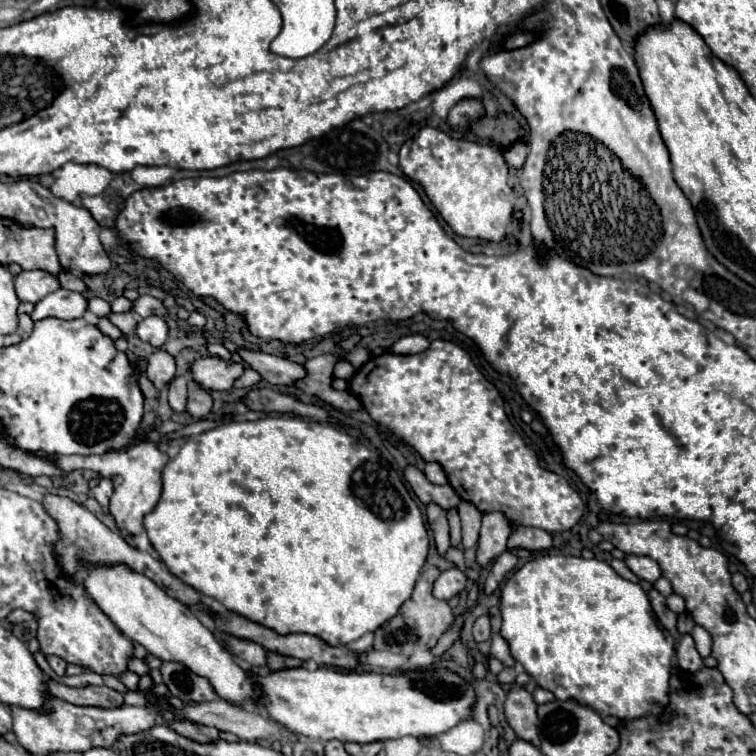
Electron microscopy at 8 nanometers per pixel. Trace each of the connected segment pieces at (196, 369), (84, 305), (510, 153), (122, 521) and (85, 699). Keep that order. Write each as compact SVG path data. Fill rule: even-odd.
M218 356L200 358L190 368L192 378L206 390L230 390L244 374L244 366L240 362L226 362Z
M58 288L56 292L44 296L36 304L30 316L32 320L42 320L48 316L62 318L62 320L74 320L74 318L82 318L86 310L88 310L88 300L84 298L84 294Z
M516 141L511 146L506 148L503 155L509 166L520 168L523 166L528 155L527 145L520 141Z
M148 440L140 442L140 444L134 444L134 446L128 446L126 450L120 450L120 452L106 452L104 456L54 456L54 454L46 454L46 452L30 452L30 454L38 456L38 458L44 458L44 460L52 460L64 472L74 470L74 468L92 468L94 470L94 460L108 460L108 466L106 466L108 474L120 478L120 482L114 488L114 494L110 498L110 514L114 516L118 530L128 532L132 536L144 532L142 520L144 520L146 514L150 514L156 508L156 504L160 500L162 470L168 462L168 456L162 454L158 450L158 446L148 442Z
M48 680L48 690L52 696L62 698L66 702L78 704L78 706L100 706L100 708L114 708L114 706L122 706L122 694L108 688L108 686L84 686L84 688L70 688L64 686L56 680Z

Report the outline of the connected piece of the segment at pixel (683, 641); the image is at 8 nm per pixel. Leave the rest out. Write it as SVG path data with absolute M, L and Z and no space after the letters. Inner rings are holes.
M684 634L680 638L680 644L676 648L676 658L678 658L680 668L686 670L686 672L690 672L690 674L694 674L694 672L698 672L698 670L704 668L704 660L700 658L698 650L694 648L694 640L692 640L690 634Z

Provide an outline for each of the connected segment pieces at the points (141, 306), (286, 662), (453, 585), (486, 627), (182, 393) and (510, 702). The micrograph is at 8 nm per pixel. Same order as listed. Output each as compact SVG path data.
M140 296L140 298L134 302L132 310L134 310L140 318L146 318L146 316L152 316L152 314L156 314L156 316L166 316L166 306L164 306L158 298L154 298L154 296Z
M268 652L266 662L268 662L268 668L270 668L270 670L296 668L296 666L302 666L302 664L304 664L302 660L296 660L296 658L290 658L290 656L280 656L280 654L276 654L276 652Z
M448 568L448 570L440 572L440 576L436 578L432 594L438 600L450 600L452 596L456 596L458 592L464 590L464 584L466 584L464 572L460 572L458 568Z
M480 616L480 618L474 622L472 636L474 636L476 642L484 642L484 640L490 638L490 618L488 618L488 616Z
M178 376L168 386L168 404L174 412L186 410L186 378Z
M514 688L506 696L504 712L506 712L508 724L514 728L518 738L522 738L534 746L540 746L536 708L538 706L536 706L532 694L526 692L524 688Z

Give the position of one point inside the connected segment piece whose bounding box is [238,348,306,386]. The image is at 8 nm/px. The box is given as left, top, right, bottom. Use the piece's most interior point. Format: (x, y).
(276, 370)

